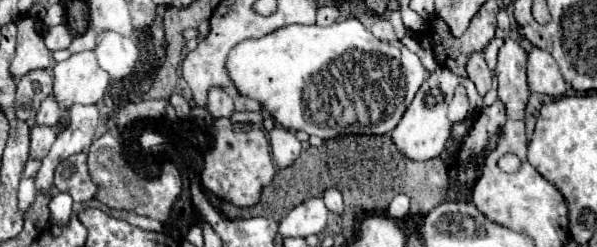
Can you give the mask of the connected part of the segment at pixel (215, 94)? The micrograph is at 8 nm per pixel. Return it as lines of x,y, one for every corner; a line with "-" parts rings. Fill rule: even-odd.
211,87
207,95
207,109
213,117
229,117
233,113
233,99
219,87

